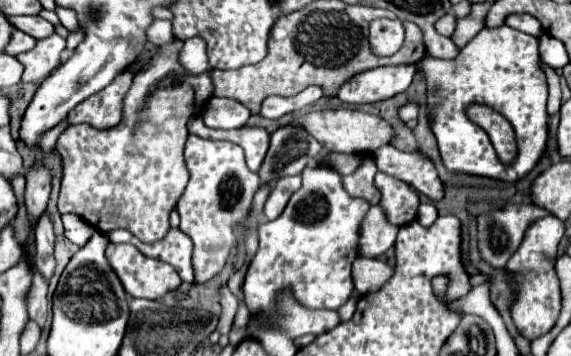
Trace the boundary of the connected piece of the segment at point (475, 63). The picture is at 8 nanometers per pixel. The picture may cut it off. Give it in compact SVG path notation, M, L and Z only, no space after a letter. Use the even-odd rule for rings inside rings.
M506 24L498 28L484 28L480 30L462 50L456 58L452 60L436 60L436 58L426 58L420 68L424 70L424 77L427 84L427 115L432 118L431 129L438 140L440 156L448 172L458 172L458 174L470 174L470 176L486 176L502 182L518 182L524 176L530 174L530 170L538 164L546 150L546 140L548 140L548 112L546 112L546 98L548 98L548 88L546 88L546 76L538 66L538 38L528 36L524 32L518 32ZM472 104L482 104L490 106L514 126L518 132L518 158L512 166L502 166L488 134L474 124L466 110Z

